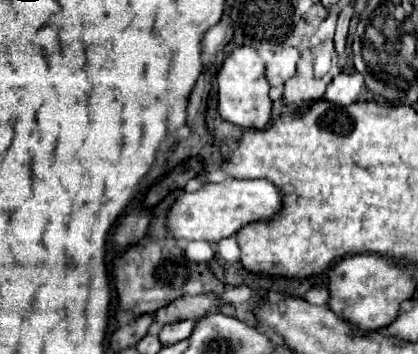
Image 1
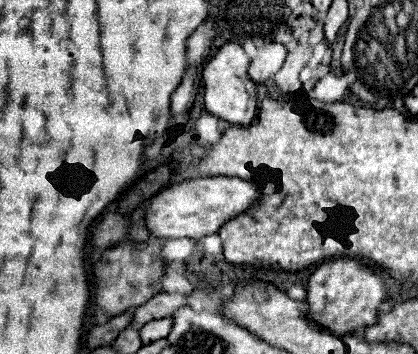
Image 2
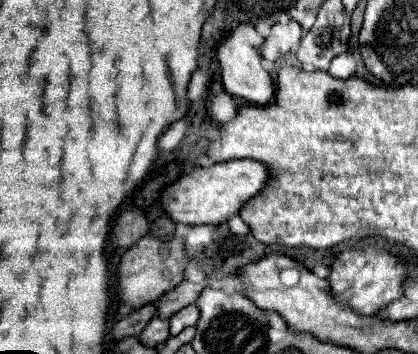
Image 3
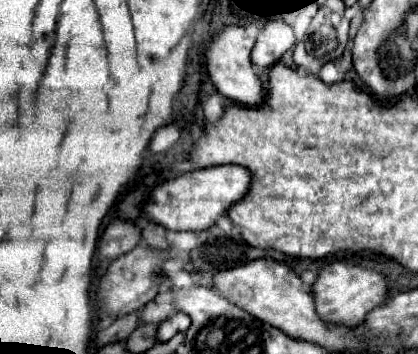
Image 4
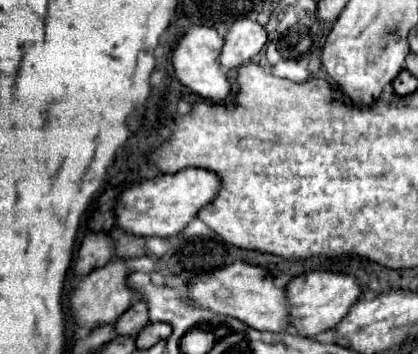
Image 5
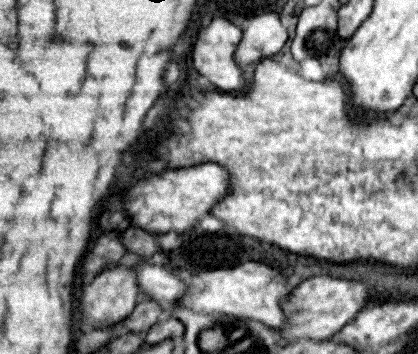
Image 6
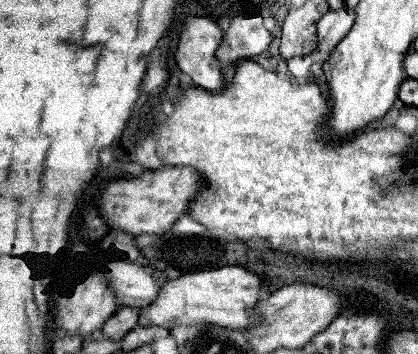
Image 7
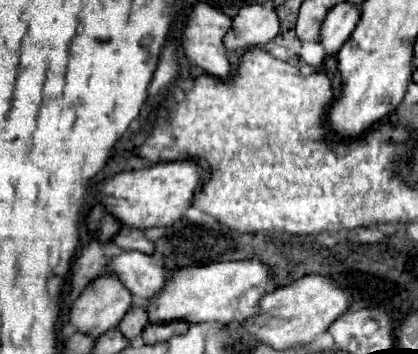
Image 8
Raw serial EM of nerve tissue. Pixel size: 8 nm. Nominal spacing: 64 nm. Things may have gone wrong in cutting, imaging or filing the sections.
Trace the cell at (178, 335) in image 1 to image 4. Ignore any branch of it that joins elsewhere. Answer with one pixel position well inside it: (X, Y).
(179, 323)

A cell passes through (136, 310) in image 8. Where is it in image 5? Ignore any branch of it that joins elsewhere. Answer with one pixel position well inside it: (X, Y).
(131, 323)

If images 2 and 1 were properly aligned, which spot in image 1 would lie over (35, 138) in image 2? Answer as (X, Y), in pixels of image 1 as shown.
(46, 144)

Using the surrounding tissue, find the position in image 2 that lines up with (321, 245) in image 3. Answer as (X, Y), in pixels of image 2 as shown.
(292, 265)

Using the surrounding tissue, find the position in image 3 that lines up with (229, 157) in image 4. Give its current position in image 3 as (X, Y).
(233, 152)

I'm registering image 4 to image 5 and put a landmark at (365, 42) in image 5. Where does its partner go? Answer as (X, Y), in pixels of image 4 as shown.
(390, 44)

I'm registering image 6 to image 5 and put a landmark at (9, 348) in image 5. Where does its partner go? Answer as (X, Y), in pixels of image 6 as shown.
(24, 338)

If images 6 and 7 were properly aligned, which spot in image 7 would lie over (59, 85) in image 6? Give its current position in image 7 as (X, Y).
(47, 86)

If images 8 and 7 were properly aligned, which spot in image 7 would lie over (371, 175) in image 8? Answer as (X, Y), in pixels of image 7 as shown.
(353, 186)

